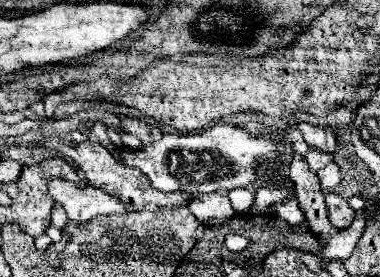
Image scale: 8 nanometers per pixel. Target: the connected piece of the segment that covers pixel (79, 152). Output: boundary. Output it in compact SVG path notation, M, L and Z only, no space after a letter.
M50 138L50 140L44 140L40 146L44 146L46 150L56 150L64 156L68 156L70 160L74 160L76 168L82 170L90 182L90 186L94 188L100 188L104 190L106 194L110 196L116 196L120 198L124 204L130 204L130 206L136 206L136 208L174 208L174 206L182 206L189 201L192 196L185 192L172 192L172 194L166 194L166 192L160 192L160 190L154 190L150 186L150 180L146 178L146 174L142 174L138 168L132 168L132 166L126 166L122 162L116 162L112 158L112 154L102 146L98 144L96 138L92 140L86 140L82 144L74 144L74 142L66 142L66 140L60 140L58 138Z

